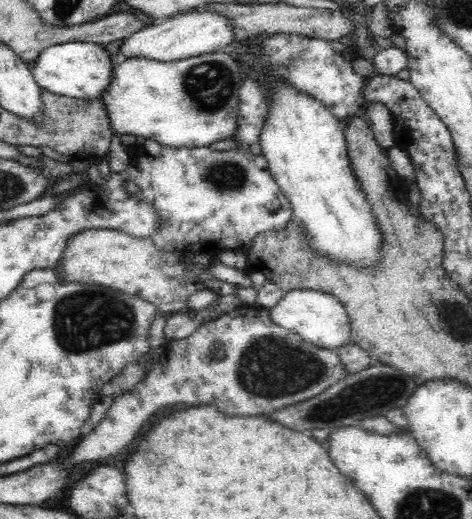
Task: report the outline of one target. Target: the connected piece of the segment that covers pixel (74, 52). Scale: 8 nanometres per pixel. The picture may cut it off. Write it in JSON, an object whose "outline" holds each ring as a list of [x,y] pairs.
{"outline":[[[66,42],[44,48],[32,62],[33,77],[42,90],[78,99],[99,99],[113,80],[109,53],[94,42]]]}

